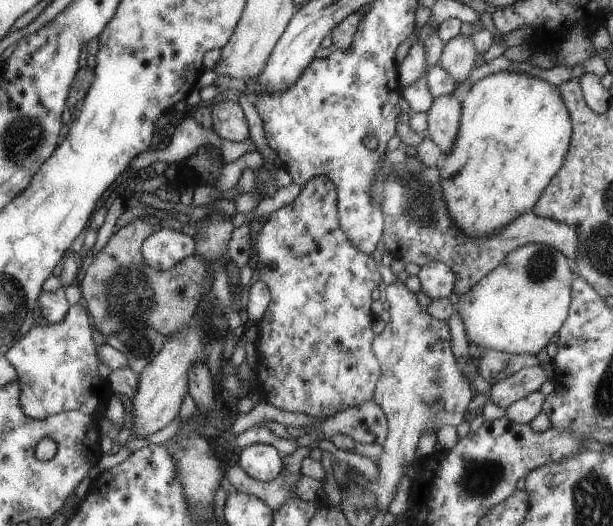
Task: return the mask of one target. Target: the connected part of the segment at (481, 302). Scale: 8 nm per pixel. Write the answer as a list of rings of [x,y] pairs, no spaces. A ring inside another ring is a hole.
[[[543,244],[515,248],[454,304],[468,344],[513,356],[535,356],[568,319],[574,278],[567,257],[556,249]]]

